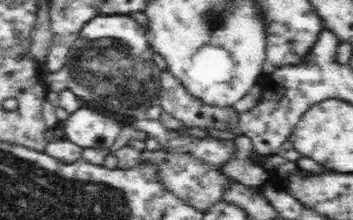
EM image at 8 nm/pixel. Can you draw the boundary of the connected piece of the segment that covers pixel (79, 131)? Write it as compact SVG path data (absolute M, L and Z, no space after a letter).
M83 106L69 113L68 118L60 125L64 127L60 134L66 139L83 148L98 149L109 148L116 141L121 129L114 118Z

